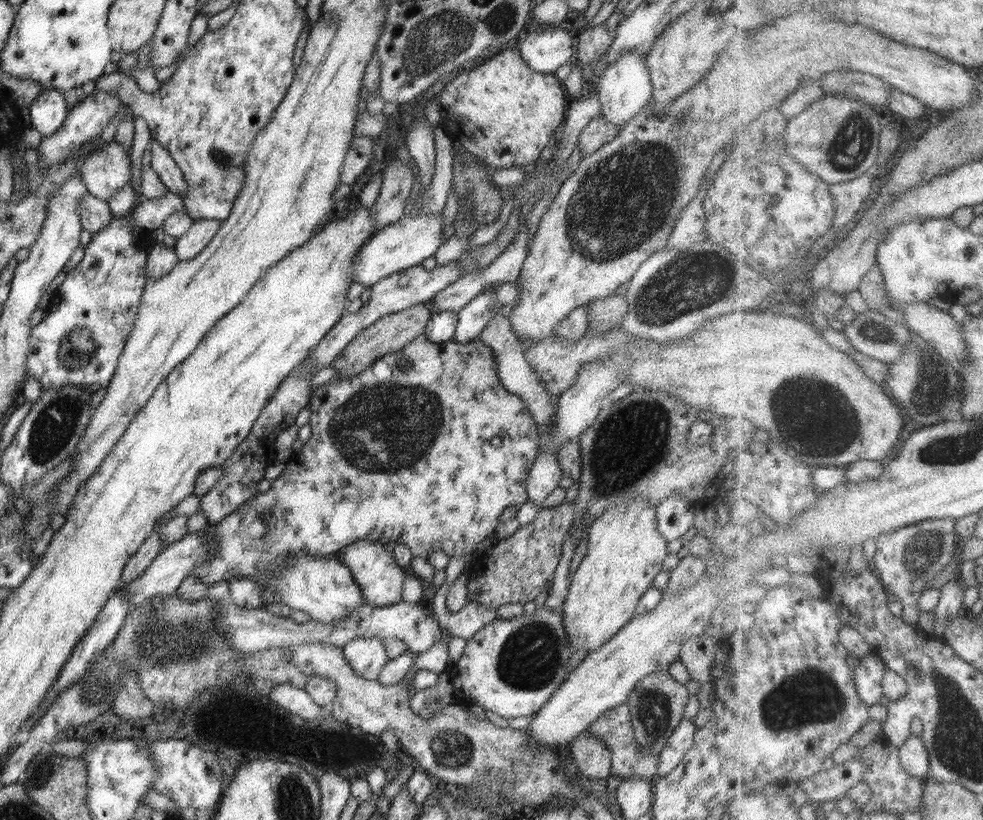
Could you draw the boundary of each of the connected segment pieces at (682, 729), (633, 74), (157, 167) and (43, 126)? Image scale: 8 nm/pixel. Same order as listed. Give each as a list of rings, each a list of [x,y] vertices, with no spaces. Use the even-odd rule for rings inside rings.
[[[682,719],[681,723],[669,736],[668,744],[659,752],[657,774],[658,777],[666,776],[683,760],[689,748],[693,745],[694,735],[697,731],[693,721]]]
[[[638,52],[622,54],[616,62],[612,62],[601,72],[593,88],[599,96],[602,116],[611,123],[617,124],[619,130],[653,98],[651,76],[644,60],[645,58]]]
[[[154,140],[148,144],[148,147],[151,152],[151,167],[157,172],[166,189],[178,196],[184,196],[188,191],[188,184],[186,184],[181,168],[171,157],[168,149]]]
[[[56,88],[42,90],[30,103],[29,126],[43,137],[50,136],[59,130],[69,110],[62,92]]]

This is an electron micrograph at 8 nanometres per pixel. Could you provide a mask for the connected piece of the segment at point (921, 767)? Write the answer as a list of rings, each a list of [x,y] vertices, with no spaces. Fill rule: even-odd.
[[[923,733],[913,734],[908,742],[901,746],[901,759],[908,772],[918,778],[924,779],[932,774],[931,752],[927,747]]]

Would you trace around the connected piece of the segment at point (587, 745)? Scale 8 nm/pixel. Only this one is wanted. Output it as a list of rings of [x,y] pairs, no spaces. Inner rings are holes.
[[[582,733],[572,744],[570,754],[583,774],[583,781],[592,782],[611,775],[611,752],[597,736]]]

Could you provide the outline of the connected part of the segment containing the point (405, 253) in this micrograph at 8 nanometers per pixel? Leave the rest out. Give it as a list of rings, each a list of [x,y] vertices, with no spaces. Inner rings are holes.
[[[442,210],[438,214],[404,214],[396,222],[378,229],[373,236],[360,247],[360,250],[357,252],[357,257],[354,257],[352,261],[353,282],[369,287],[378,281],[388,278],[388,276],[394,274],[394,272],[409,269],[411,266],[421,265],[425,258],[430,258],[430,256],[434,255],[438,248],[440,248],[440,245],[450,237],[442,237],[444,236],[442,220]]]

